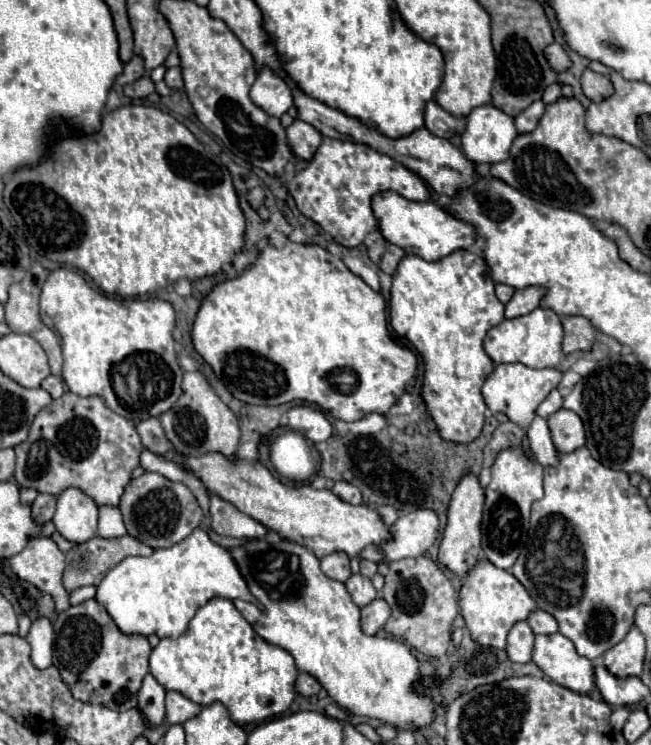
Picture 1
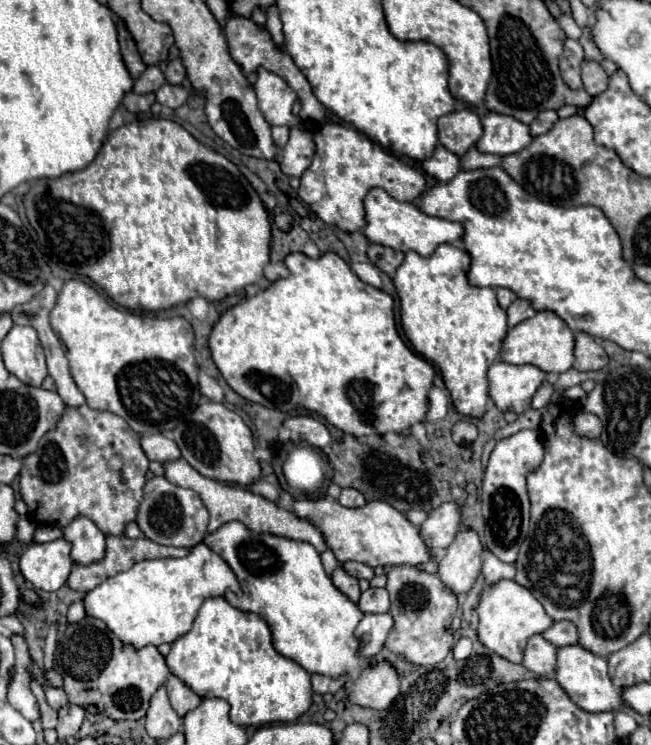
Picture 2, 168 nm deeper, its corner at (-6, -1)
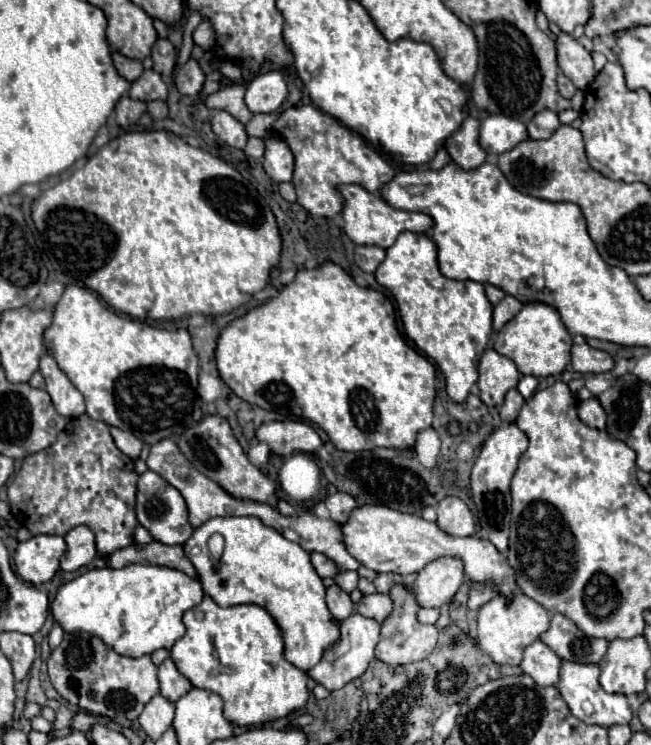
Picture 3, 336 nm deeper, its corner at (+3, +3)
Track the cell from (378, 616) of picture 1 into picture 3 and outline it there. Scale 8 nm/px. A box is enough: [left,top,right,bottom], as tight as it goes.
[308,612,380,690]

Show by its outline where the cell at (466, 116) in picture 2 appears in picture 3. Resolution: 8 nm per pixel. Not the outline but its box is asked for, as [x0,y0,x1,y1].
[446,116,488,170]

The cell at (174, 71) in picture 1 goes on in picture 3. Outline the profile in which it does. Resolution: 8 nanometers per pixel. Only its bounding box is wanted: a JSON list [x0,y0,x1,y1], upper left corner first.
[152,38,176,76]

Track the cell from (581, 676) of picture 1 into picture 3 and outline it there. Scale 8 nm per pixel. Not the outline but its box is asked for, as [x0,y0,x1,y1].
[558,660,632,728]

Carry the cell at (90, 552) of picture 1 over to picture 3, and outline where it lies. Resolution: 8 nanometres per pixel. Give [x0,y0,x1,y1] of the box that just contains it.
[106,542,196,578]

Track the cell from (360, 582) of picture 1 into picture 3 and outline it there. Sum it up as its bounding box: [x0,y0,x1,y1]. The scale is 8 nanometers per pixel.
[356,592,392,624]

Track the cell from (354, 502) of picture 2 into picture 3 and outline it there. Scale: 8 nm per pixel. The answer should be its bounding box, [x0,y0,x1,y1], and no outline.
[324,492,356,524]

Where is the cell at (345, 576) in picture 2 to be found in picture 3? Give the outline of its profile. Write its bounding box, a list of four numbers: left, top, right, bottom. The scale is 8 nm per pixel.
[326,584,354,624]

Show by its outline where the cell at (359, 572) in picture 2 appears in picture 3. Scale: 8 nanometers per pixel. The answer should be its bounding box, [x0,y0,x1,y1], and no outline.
[310,552,338,578]

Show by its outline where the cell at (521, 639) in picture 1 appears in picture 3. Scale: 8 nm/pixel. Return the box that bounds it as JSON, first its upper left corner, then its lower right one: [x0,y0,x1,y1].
[520,640,562,686]

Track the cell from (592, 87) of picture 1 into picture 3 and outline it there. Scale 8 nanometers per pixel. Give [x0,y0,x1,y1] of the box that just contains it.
[556,32,596,90]

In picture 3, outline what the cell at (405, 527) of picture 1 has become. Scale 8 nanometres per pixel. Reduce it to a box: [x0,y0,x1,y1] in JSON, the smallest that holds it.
[438,496,476,536]

